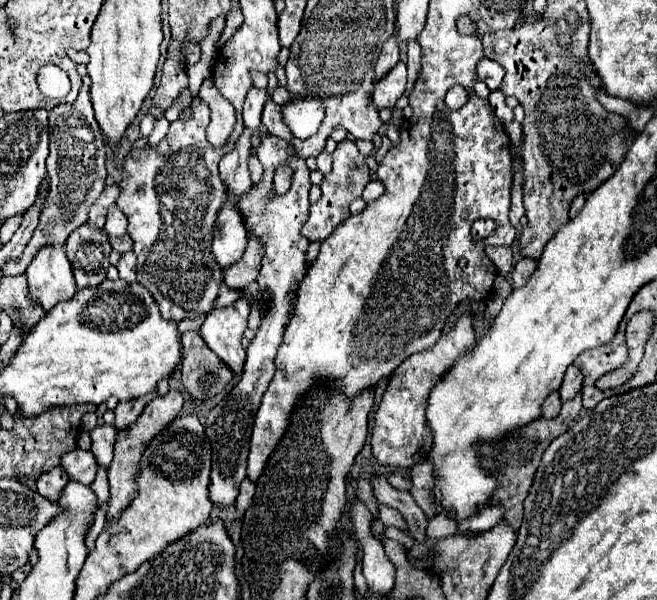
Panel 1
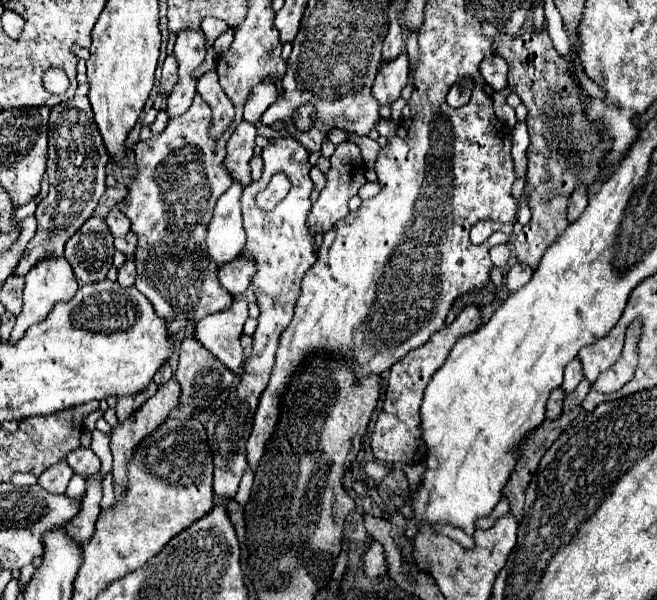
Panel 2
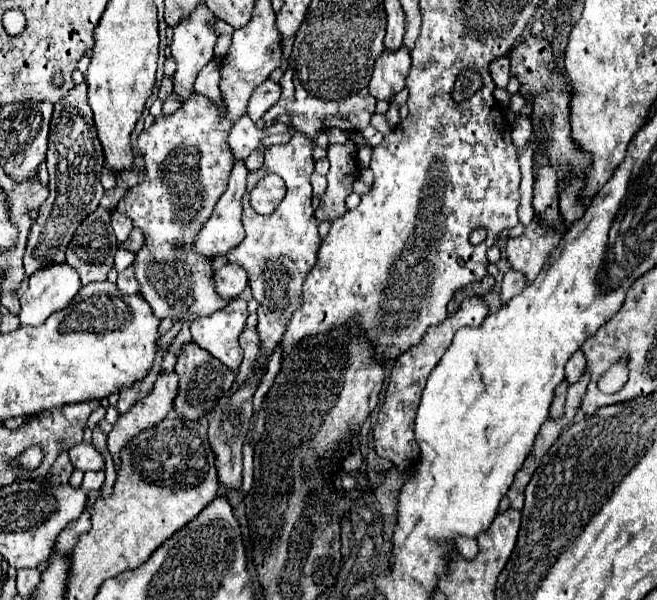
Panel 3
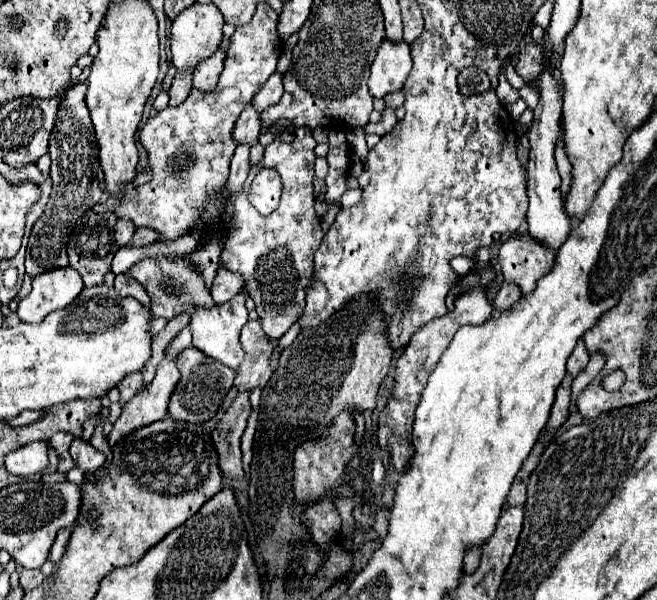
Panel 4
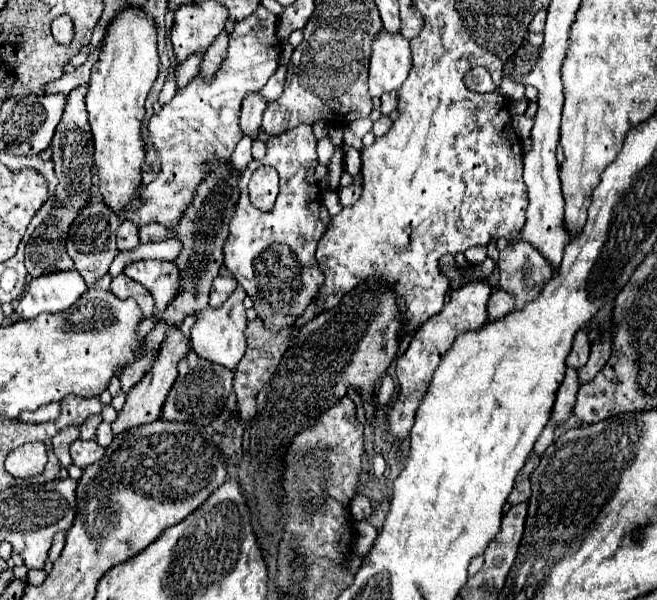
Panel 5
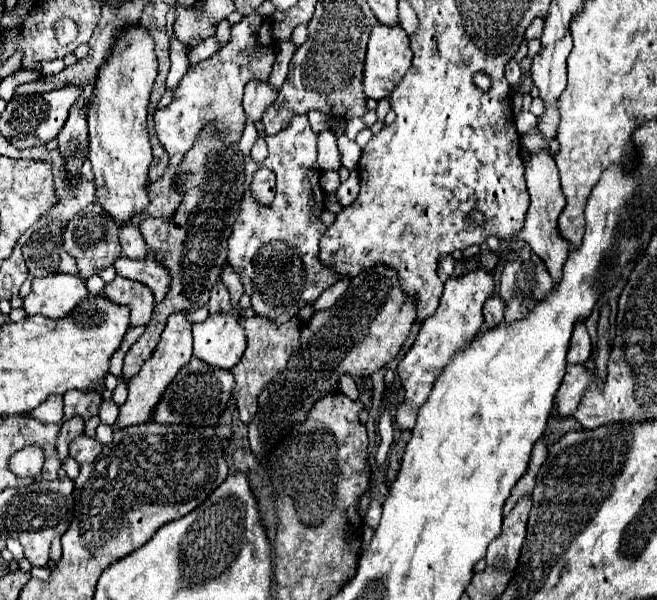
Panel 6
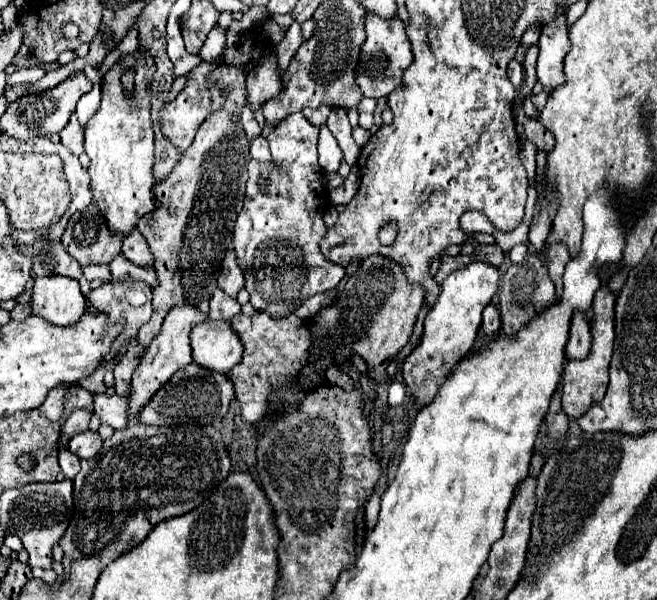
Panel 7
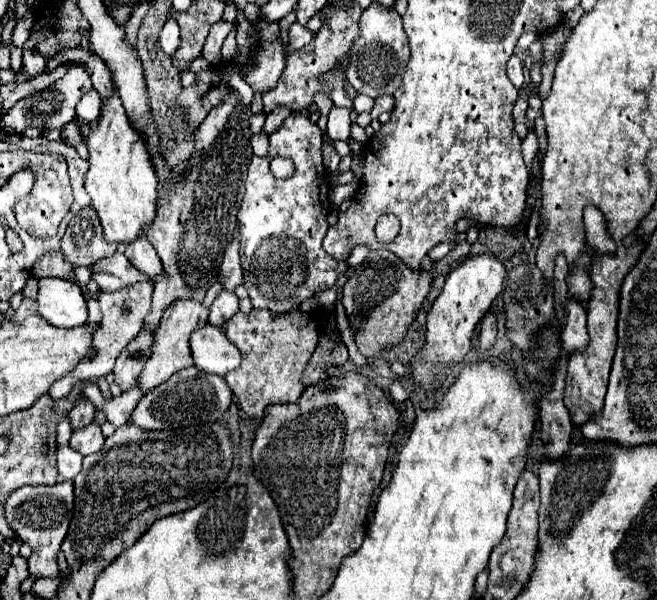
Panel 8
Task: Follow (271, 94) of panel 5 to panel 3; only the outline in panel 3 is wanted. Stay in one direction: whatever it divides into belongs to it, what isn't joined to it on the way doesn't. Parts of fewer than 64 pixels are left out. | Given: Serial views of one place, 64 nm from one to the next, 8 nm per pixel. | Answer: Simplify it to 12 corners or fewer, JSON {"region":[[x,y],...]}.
{"region":[[266,80],[252,94],[248,116],[258,122],[278,102],[280,84]]}

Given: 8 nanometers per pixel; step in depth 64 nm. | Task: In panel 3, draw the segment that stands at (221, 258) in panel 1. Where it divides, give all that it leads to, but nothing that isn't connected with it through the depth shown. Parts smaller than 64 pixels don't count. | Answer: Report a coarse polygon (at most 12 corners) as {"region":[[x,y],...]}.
{"region":[[236,160],[228,190],[194,240],[196,254],[220,258],[240,244],[240,198],[248,168]]}

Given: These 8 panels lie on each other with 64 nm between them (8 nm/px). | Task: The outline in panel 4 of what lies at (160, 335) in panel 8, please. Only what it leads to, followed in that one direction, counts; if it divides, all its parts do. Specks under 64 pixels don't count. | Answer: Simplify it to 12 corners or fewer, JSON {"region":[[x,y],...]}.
{"region":[[166,356],[154,380],[124,404],[108,442],[166,418],[180,372]]}

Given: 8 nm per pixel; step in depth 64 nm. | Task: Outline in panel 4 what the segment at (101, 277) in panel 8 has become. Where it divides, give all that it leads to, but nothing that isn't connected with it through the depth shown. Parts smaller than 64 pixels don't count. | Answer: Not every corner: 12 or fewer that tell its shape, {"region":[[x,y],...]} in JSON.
{"region":[[188,256],[146,258],[128,274],[152,298],[152,316],[214,306]]}

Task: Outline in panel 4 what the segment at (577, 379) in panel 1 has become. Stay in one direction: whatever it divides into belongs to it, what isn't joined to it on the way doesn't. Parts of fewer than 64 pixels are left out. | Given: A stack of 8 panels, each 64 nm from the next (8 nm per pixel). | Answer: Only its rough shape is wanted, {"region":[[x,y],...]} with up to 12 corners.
{"region":[[580,338],[568,358],[568,372],[578,376],[588,364],[588,348]]}

